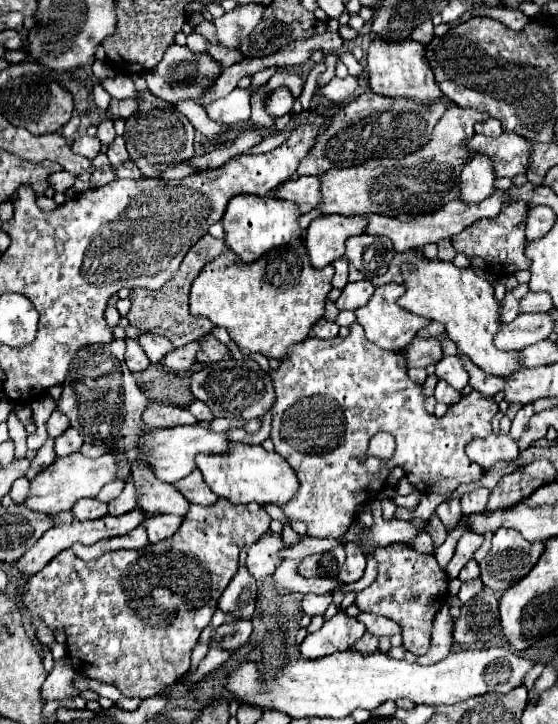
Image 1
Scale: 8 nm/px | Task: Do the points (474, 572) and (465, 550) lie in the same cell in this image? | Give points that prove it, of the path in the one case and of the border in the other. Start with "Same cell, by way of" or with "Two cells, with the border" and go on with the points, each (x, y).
Two cells, with the border (458, 577), (459, 573), (462, 571), (462, 568), (466, 566), (466, 564), (470, 560), (473, 559)

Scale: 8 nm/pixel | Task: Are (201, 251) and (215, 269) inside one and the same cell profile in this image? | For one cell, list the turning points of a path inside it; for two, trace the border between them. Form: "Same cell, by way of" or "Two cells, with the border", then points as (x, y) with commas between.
Two cells, with the border (215, 327), (211, 320), (201, 316), (194, 316), (190, 312), (189, 293), (192, 282), (200, 274), (202, 268), (210, 260), (213, 260), (227, 249)

